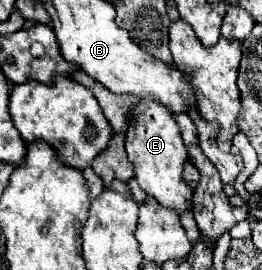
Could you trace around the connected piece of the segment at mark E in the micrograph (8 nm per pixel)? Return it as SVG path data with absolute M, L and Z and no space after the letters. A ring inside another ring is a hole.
M141 101L137 111L133 113L133 123L125 135L125 149L129 161L135 167L135 179L139 181L141 189L153 197L159 205L173 209L177 215L193 209L193 189L183 179L183 167L189 159L187 147L181 139L179 125L175 123L169 109L163 105L155 105L155 101Z

